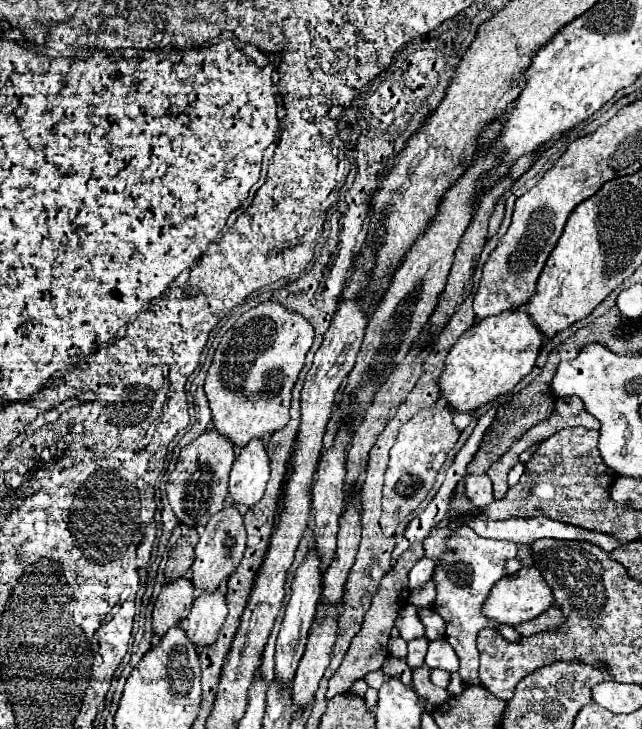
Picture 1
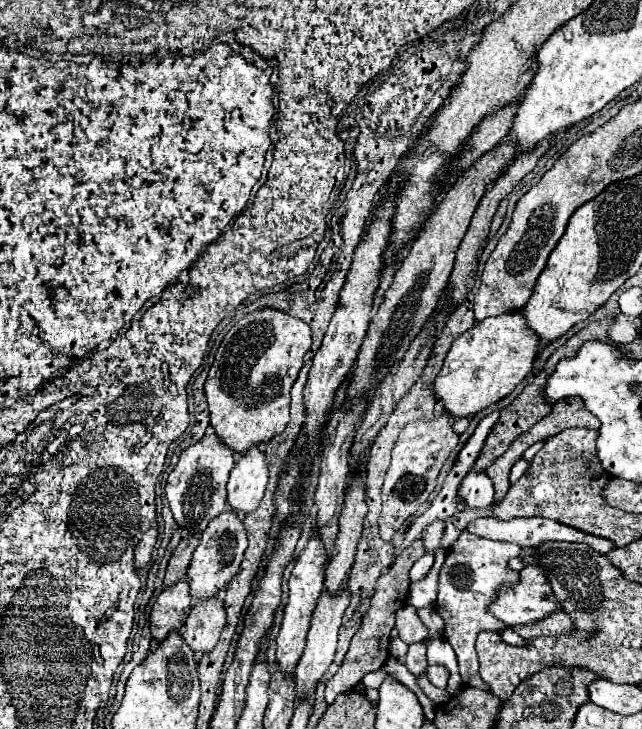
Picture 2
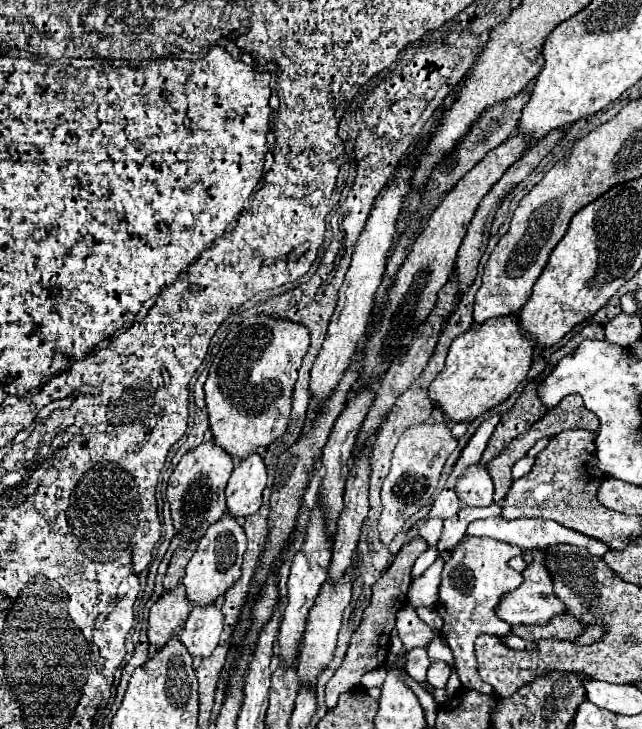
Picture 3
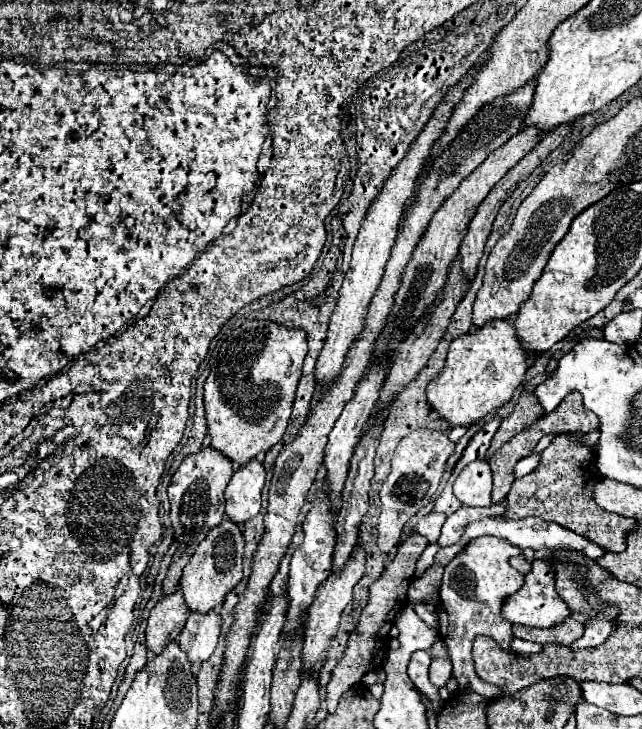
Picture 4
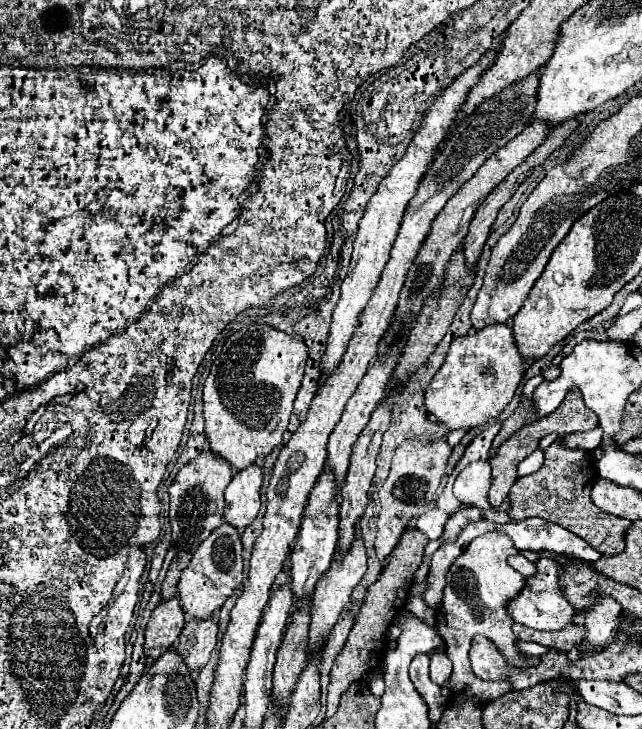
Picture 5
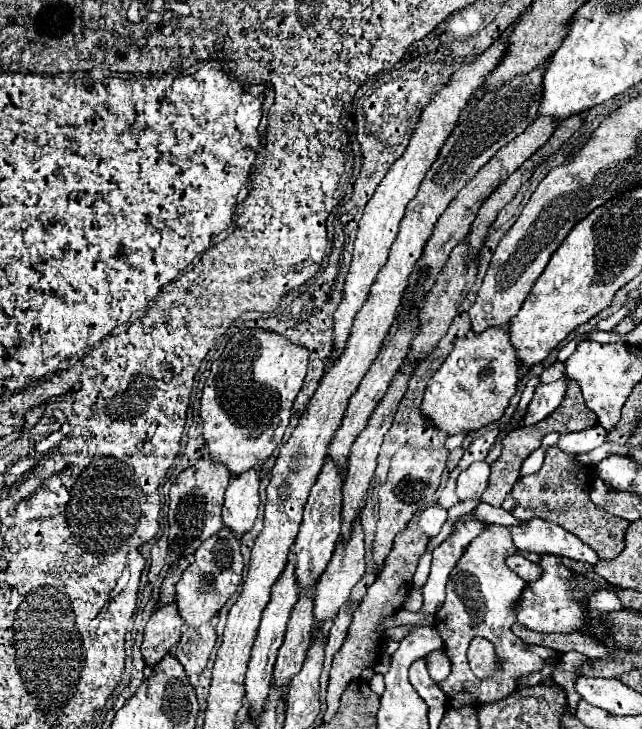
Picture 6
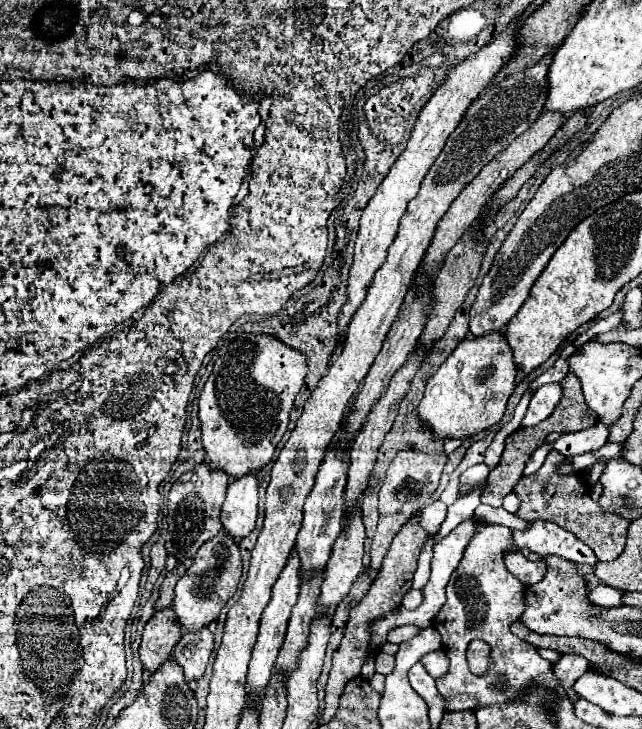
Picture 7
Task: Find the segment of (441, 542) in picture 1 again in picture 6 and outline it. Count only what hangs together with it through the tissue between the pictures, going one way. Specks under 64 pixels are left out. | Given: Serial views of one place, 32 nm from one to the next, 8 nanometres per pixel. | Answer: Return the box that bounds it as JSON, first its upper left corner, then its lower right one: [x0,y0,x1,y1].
[418,504,544,708]

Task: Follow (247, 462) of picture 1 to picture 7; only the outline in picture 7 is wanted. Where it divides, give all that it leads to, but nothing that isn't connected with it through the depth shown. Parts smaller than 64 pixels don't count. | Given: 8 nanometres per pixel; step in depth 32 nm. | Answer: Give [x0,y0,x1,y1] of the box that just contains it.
[222,472,258,540]

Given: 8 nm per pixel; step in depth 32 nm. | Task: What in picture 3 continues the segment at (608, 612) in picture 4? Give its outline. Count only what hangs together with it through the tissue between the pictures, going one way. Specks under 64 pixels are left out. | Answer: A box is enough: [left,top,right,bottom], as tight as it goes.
[578,626,604,646]

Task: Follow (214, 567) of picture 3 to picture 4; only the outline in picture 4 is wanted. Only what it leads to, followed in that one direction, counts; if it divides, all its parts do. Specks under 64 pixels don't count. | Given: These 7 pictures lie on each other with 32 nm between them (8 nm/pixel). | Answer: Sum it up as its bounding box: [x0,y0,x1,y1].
[180,520,244,612]

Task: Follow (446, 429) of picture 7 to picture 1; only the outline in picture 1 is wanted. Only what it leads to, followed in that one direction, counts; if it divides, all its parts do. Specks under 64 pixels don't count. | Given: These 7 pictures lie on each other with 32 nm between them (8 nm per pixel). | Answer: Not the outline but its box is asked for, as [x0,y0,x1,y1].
[440,310,544,412]

